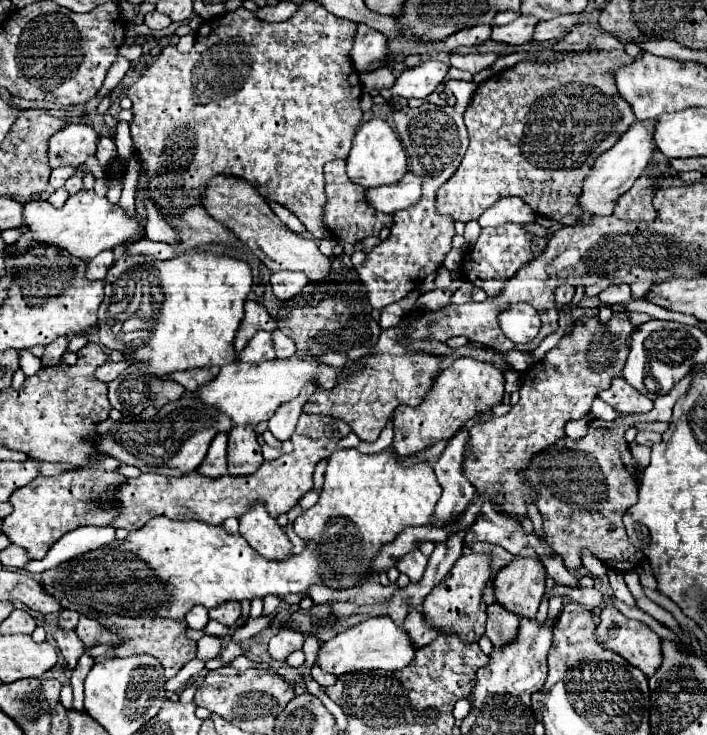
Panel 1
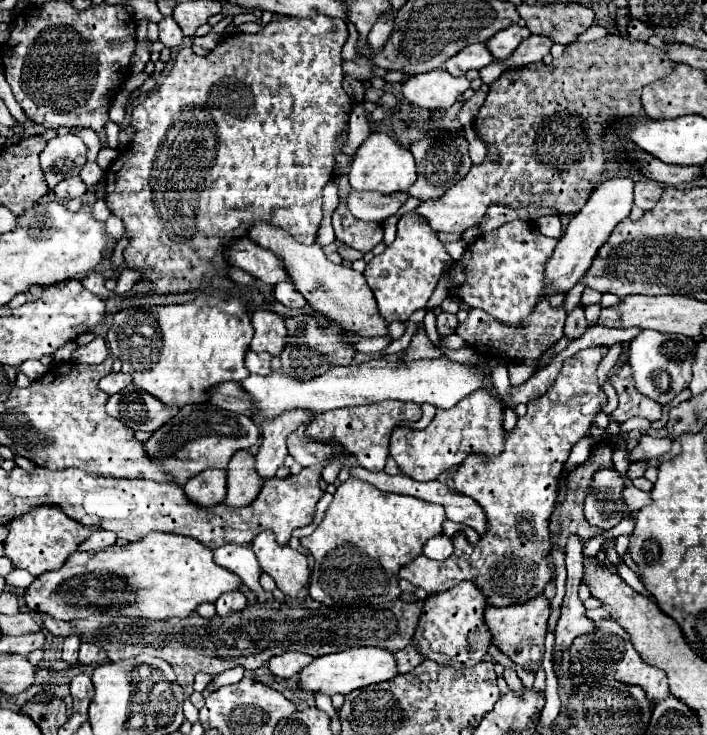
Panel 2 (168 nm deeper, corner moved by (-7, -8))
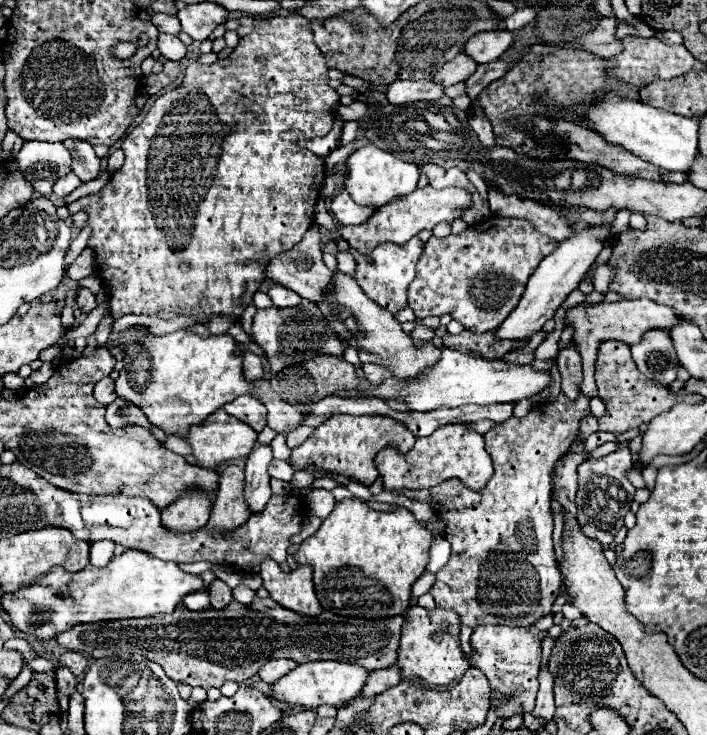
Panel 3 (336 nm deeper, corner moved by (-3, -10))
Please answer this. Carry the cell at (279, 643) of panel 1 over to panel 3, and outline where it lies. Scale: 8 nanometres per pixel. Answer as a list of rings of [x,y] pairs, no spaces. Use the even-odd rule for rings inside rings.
[[[268,660],[268,664],[264,664],[258,672],[258,676],[262,678],[262,682],[276,682],[278,678],[282,678],[284,674],[288,674],[292,668],[296,668],[298,664],[294,660]]]

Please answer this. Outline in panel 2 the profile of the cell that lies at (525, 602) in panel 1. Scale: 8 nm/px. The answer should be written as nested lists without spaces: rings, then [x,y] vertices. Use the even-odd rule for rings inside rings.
[[[538,594],[524,604],[512,604],[512,606],[488,606],[484,612],[486,626],[492,632],[492,638],[500,652],[504,652],[512,662],[520,666],[528,666],[530,670],[538,670],[544,654],[544,636],[548,630],[548,616],[550,616],[550,604],[544,594]]]

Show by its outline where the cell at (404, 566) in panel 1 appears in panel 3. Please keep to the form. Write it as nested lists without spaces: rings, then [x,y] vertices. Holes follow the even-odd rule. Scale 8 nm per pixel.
[[[560,394],[560,398],[546,404],[544,410],[532,410],[526,418],[510,418],[486,432],[486,450],[492,456],[494,474],[484,490],[474,492],[460,480],[446,480],[432,488],[432,496],[444,504],[444,512],[438,512],[438,516],[446,524],[446,540],[452,546],[452,554],[446,566],[436,574],[436,584],[430,594],[440,608],[452,608],[462,624],[476,628],[496,620],[512,620],[508,622],[510,626],[528,626],[550,614],[562,584],[552,546],[552,470],[574,444],[580,420],[590,414],[588,402],[584,394],[576,402]]]

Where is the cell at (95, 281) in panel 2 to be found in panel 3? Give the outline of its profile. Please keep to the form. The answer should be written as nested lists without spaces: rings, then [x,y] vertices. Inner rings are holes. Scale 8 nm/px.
[[[80,288],[76,302],[78,302],[78,308],[82,314],[90,314],[96,308],[96,296],[86,288]]]

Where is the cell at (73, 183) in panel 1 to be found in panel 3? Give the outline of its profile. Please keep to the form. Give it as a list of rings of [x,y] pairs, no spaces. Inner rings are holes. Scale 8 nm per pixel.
[[[66,140],[66,148],[70,148],[72,154],[72,172],[82,180],[94,180],[100,172],[100,158],[94,154],[94,148],[88,142],[78,140]]]

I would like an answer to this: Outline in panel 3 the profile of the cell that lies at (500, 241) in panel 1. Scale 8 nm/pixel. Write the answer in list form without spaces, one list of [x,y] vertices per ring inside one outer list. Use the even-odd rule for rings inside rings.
[[[490,216],[488,220],[472,224],[462,234],[450,234],[446,238],[432,236],[424,244],[420,264],[416,266],[416,278],[408,286],[408,306],[414,310],[416,318],[450,314],[470,332],[476,332],[476,334],[492,332],[518,306],[528,278],[538,268],[540,260],[554,252],[556,244],[558,242],[552,240],[550,236],[536,232],[530,220],[500,218],[500,216]]]

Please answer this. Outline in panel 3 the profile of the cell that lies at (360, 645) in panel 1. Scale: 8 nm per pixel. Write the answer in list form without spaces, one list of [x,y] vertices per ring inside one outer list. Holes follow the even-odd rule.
[[[320,660],[320,662],[298,664],[292,672],[288,672],[286,676],[282,676],[280,680],[276,680],[272,684],[270,696],[288,706],[298,706],[298,708],[306,708],[306,710],[316,710],[322,704],[340,708],[340,706],[348,704],[354,696],[358,696],[358,692],[362,690],[362,686],[368,680],[368,674],[370,672],[366,672],[358,664],[346,664],[346,662]]]

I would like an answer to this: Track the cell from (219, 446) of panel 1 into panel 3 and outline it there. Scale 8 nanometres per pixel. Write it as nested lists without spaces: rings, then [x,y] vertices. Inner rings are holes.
[[[188,490],[182,498],[178,498],[174,504],[170,504],[168,508],[162,510],[164,528],[172,528],[172,532],[200,530],[206,526],[206,522],[210,518],[210,506],[212,506],[212,498],[204,490]]]

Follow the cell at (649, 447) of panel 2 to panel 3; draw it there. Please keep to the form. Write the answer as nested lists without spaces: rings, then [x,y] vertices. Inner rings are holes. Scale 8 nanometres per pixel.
[[[620,448],[614,454],[604,458],[588,458],[578,468],[578,492],[576,492],[576,508],[578,522],[584,534],[592,540],[598,540],[604,548],[608,548],[616,536],[616,532],[624,526],[624,516],[630,510],[636,488],[626,478],[626,470],[632,466],[632,452],[628,448]]]

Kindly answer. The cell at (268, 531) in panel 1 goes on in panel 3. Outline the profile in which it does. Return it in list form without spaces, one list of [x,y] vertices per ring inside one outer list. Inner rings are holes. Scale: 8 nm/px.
[[[266,560],[262,564],[260,576],[270,598],[284,608],[304,616],[318,616],[322,612],[322,606],[314,592],[310,566],[300,566],[294,572],[284,574],[272,560]]]

